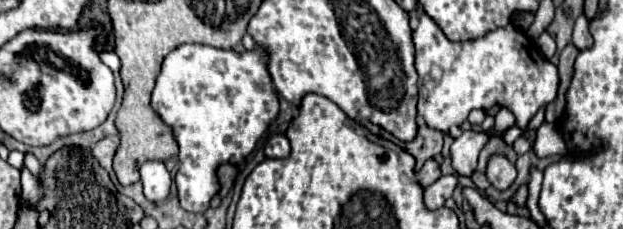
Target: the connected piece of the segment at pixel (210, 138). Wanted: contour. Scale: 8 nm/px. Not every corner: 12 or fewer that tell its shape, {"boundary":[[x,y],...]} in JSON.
{"boundary":[[181,44],[151,106],[205,212],[279,116],[269,50]]}

